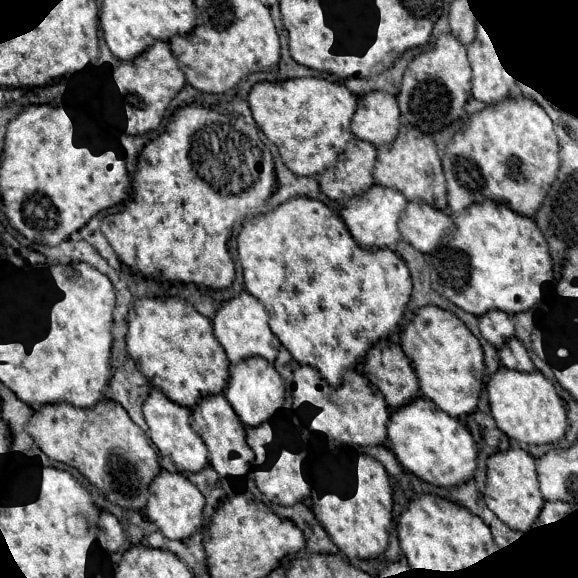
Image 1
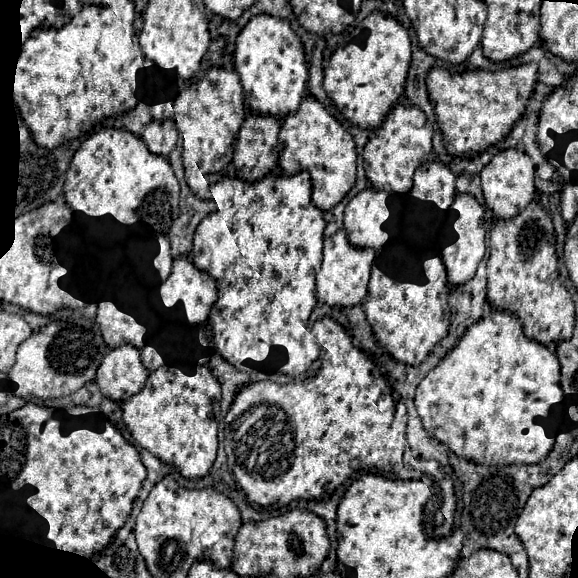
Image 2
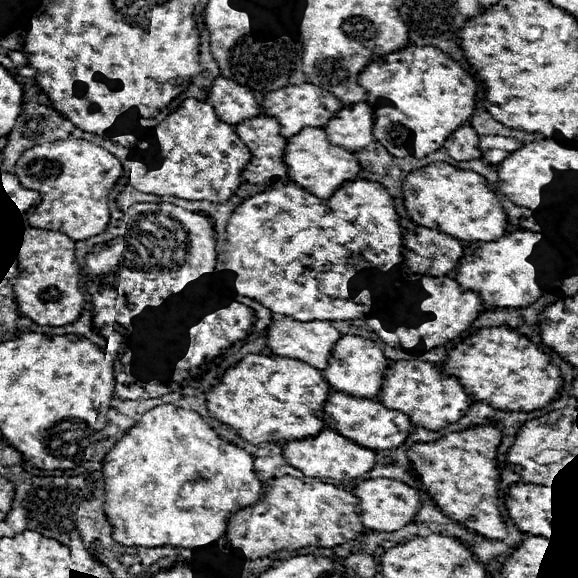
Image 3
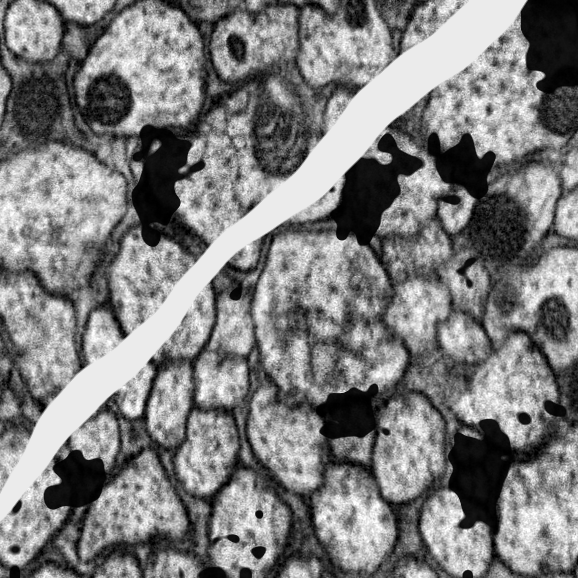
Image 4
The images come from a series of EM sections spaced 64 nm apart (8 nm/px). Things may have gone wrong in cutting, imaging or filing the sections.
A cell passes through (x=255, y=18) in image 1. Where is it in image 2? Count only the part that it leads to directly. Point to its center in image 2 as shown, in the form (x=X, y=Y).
(x=176, y=526)

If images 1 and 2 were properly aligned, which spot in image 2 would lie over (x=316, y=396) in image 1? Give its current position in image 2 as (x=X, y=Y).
(x=329, y=178)

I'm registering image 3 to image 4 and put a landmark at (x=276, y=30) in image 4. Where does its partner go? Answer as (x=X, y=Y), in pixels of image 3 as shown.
(x=46, y=252)

